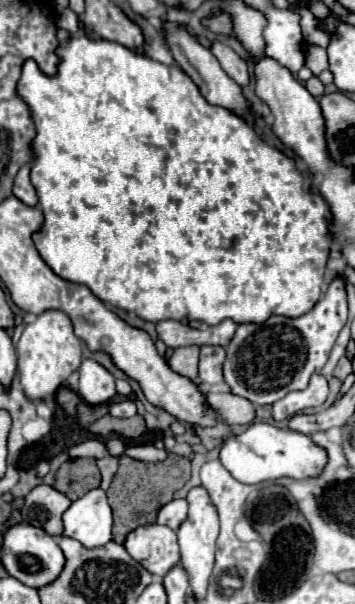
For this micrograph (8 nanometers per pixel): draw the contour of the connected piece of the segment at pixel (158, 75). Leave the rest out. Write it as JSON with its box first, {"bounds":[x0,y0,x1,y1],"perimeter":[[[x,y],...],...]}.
{"bounds":[17,37,333,325],"perimeter":[[[71,37],[69,43],[57,49],[57,55],[61,55],[61,63],[57,75],[53,77],[43,75],[37,63],[29,59],[23,65],[17,93],[29,103],[37,127],[33,141],[35,161],[31,163],[31,183],[37,189],[45,223],[33,239],[43,261],[59,277],[83,283],[101,301],[125,311],[135,311],[141,319],[153,323],[165,319],[203,321],[207,325],[217,325],[223,319],[233,319],[235,323],[263,323],[269,315],[303,315],[319,301],[333,243],[333,233],[329,229],[333,215],[321,193],[303,191],[303,173],[297,169],[295,159],[287,157],[277,147],[271,147],[243,117],[225,107],[211,105],[201,95],[199,87],[177,65],[169,67],[153,61],[151,57],[129,51],[115,41],[89,37]]]}

